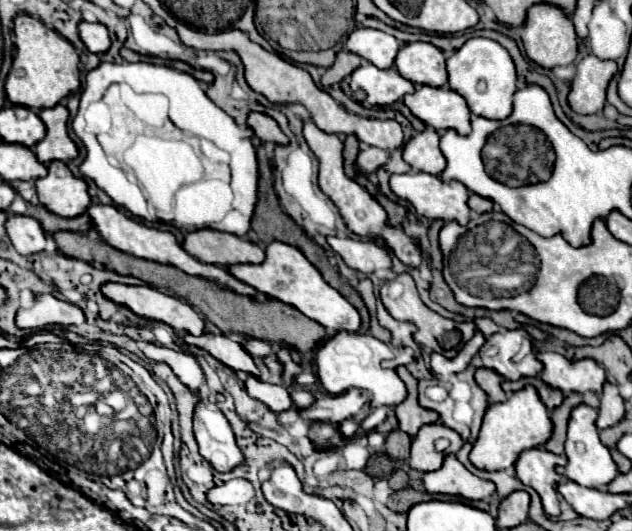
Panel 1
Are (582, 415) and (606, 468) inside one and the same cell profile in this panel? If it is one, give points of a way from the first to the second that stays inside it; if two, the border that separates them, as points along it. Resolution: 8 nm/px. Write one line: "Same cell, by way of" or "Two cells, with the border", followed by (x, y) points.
Same cell, by way of (589, 443)

